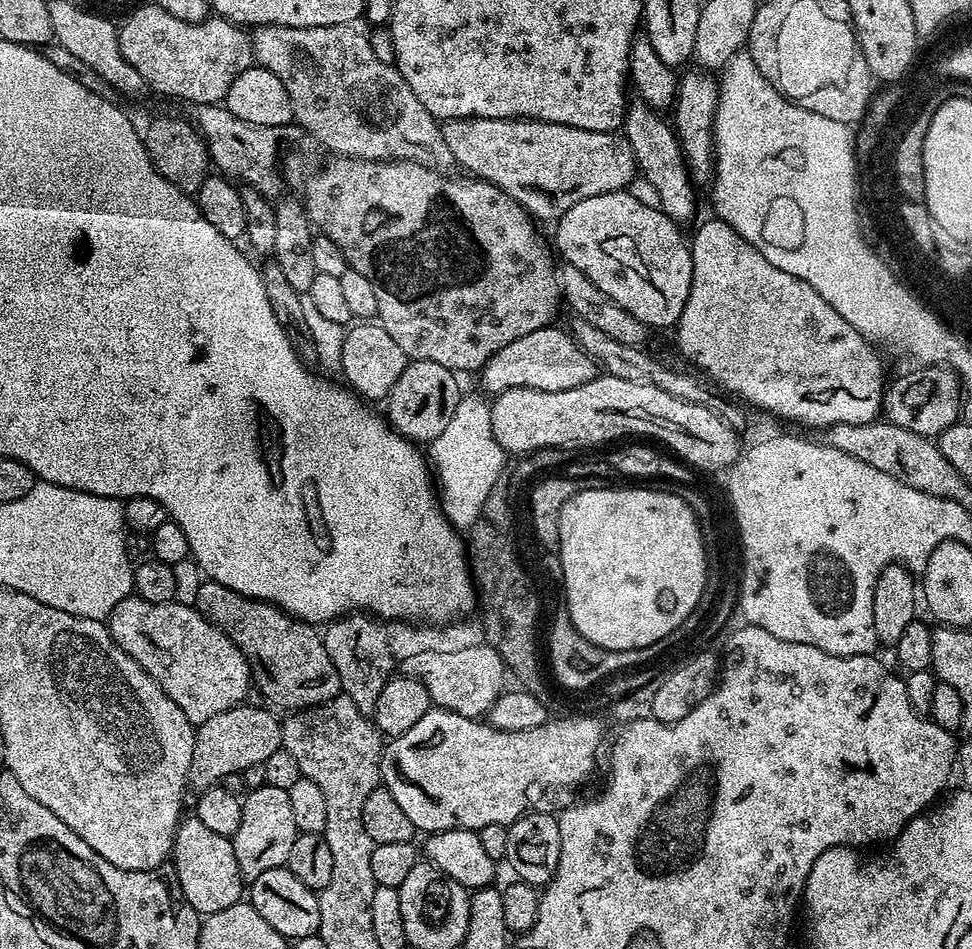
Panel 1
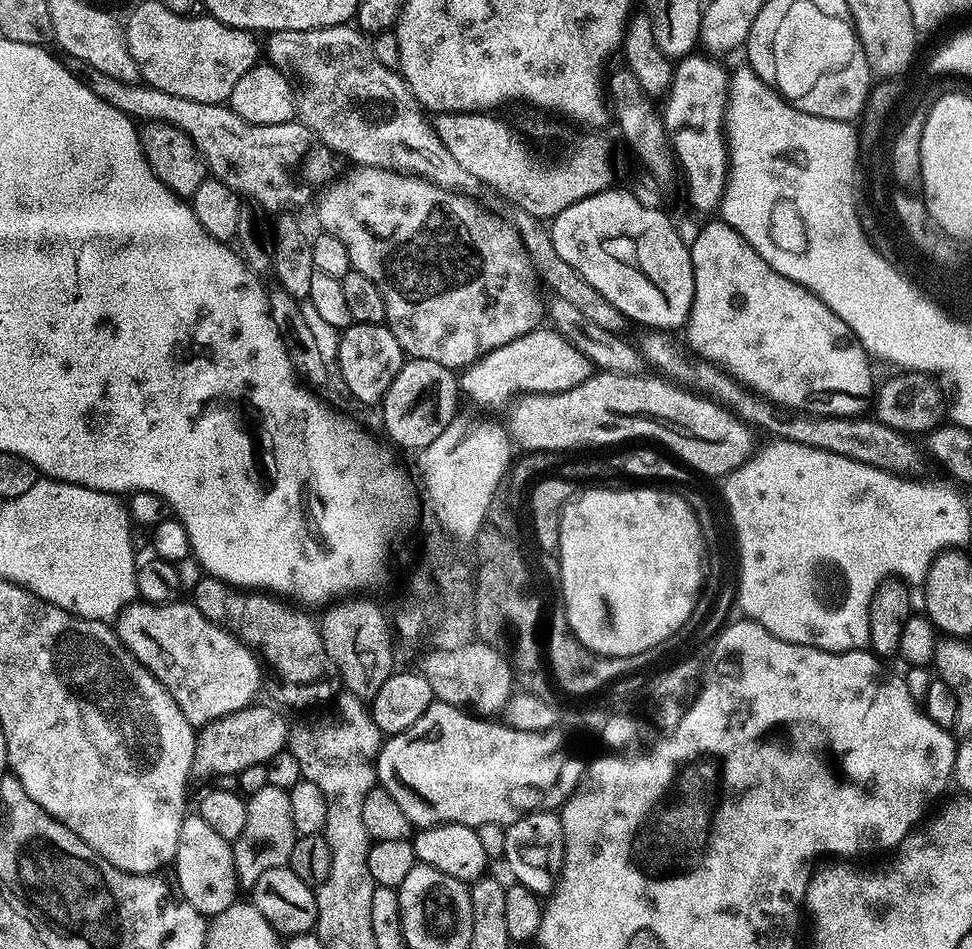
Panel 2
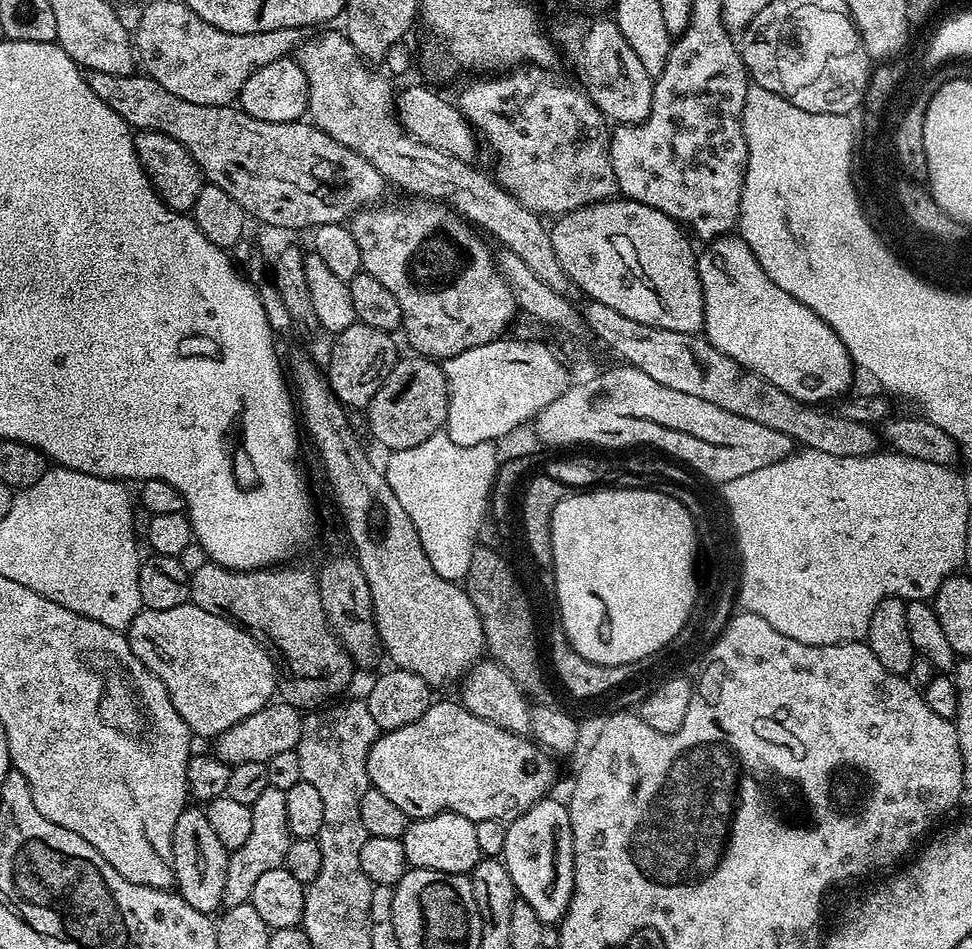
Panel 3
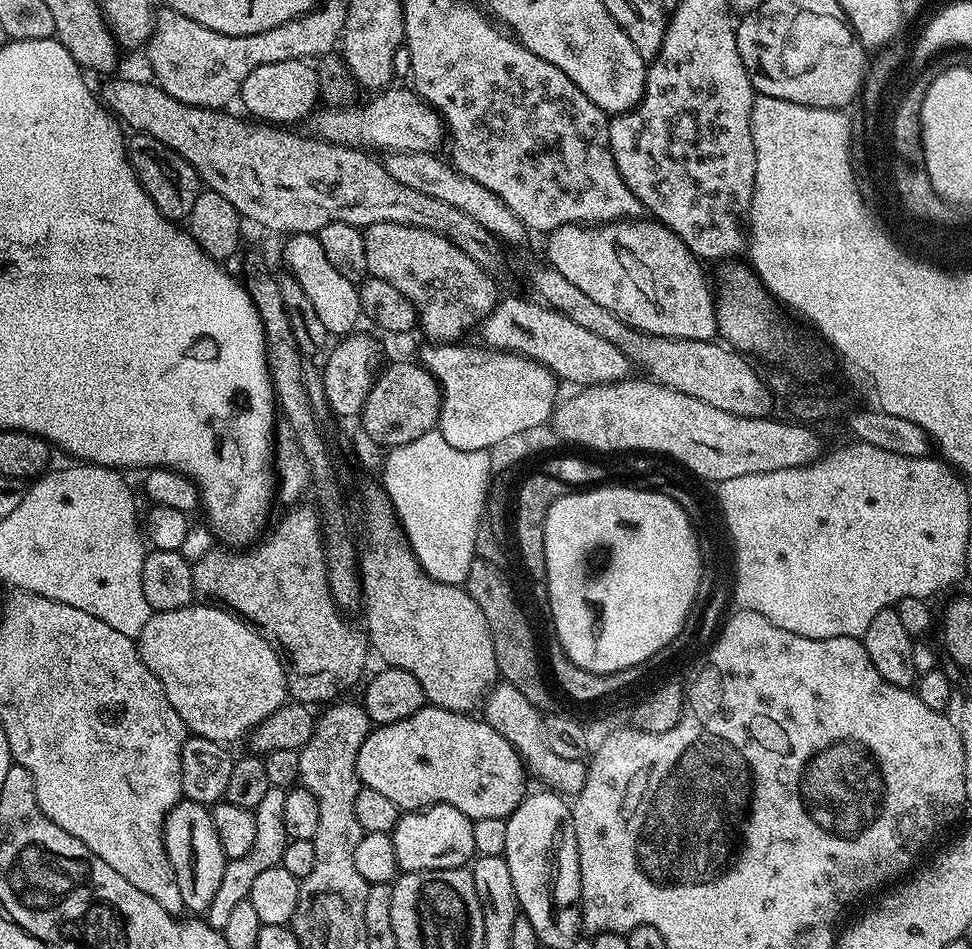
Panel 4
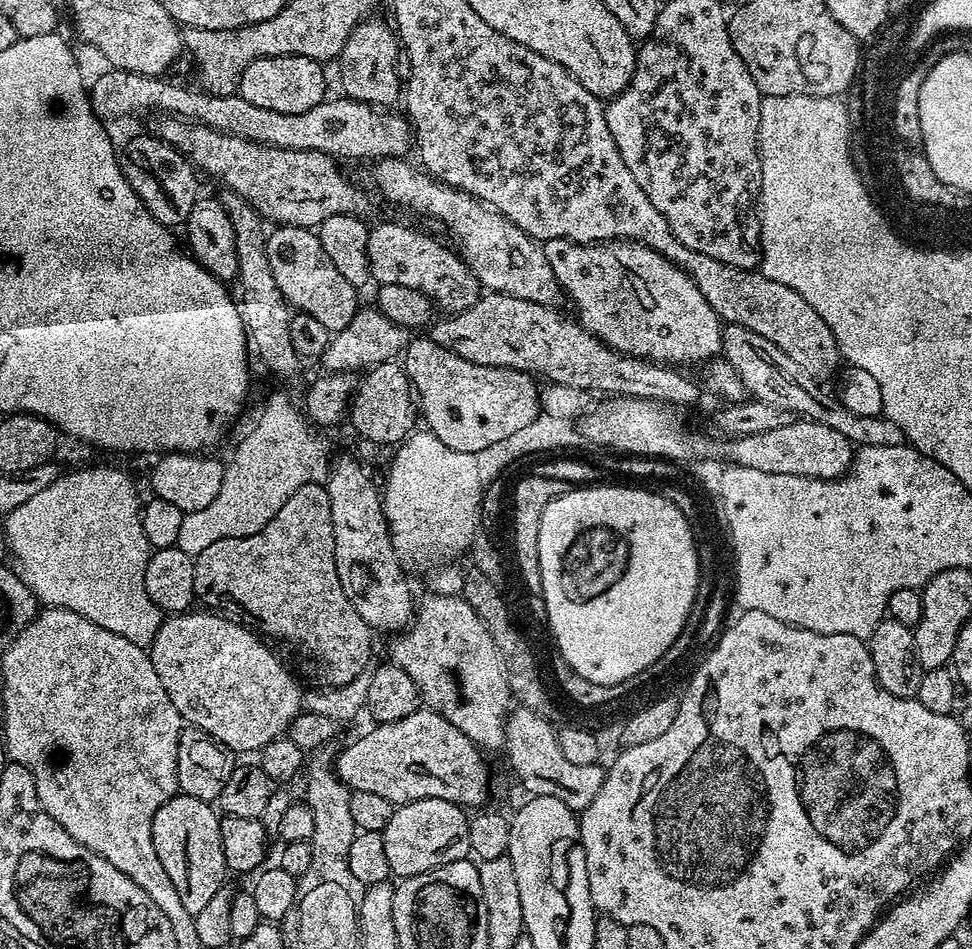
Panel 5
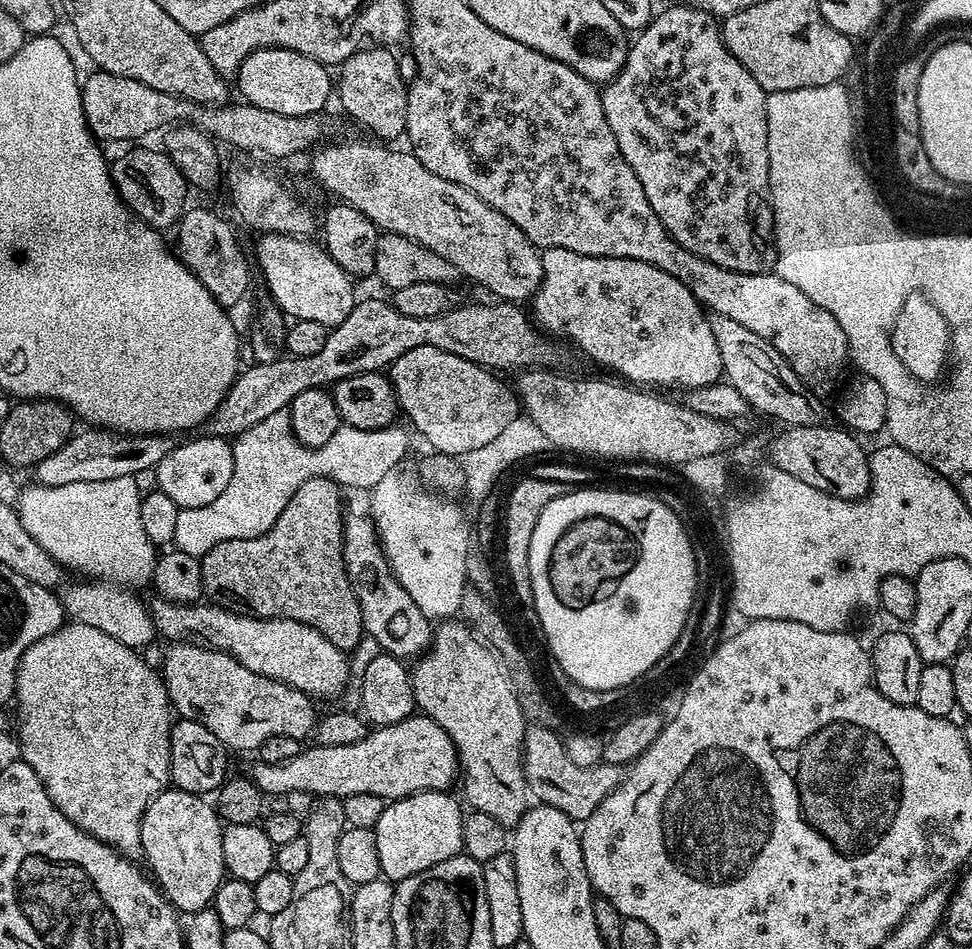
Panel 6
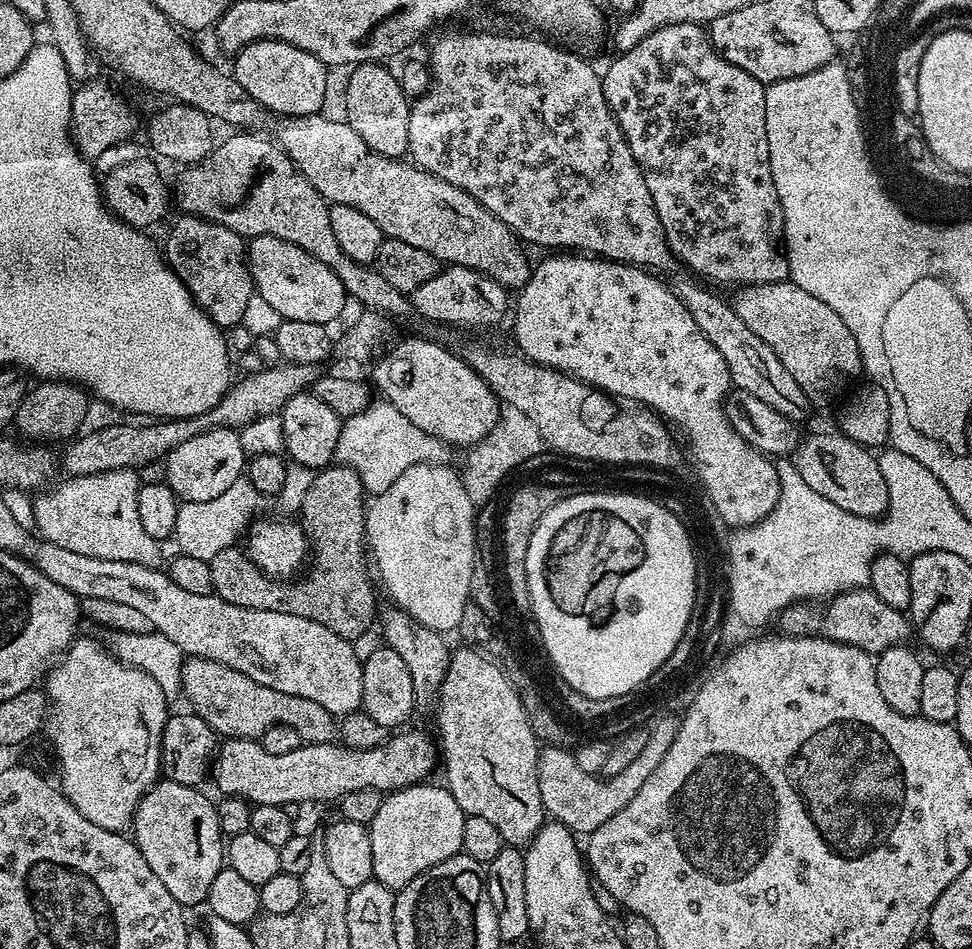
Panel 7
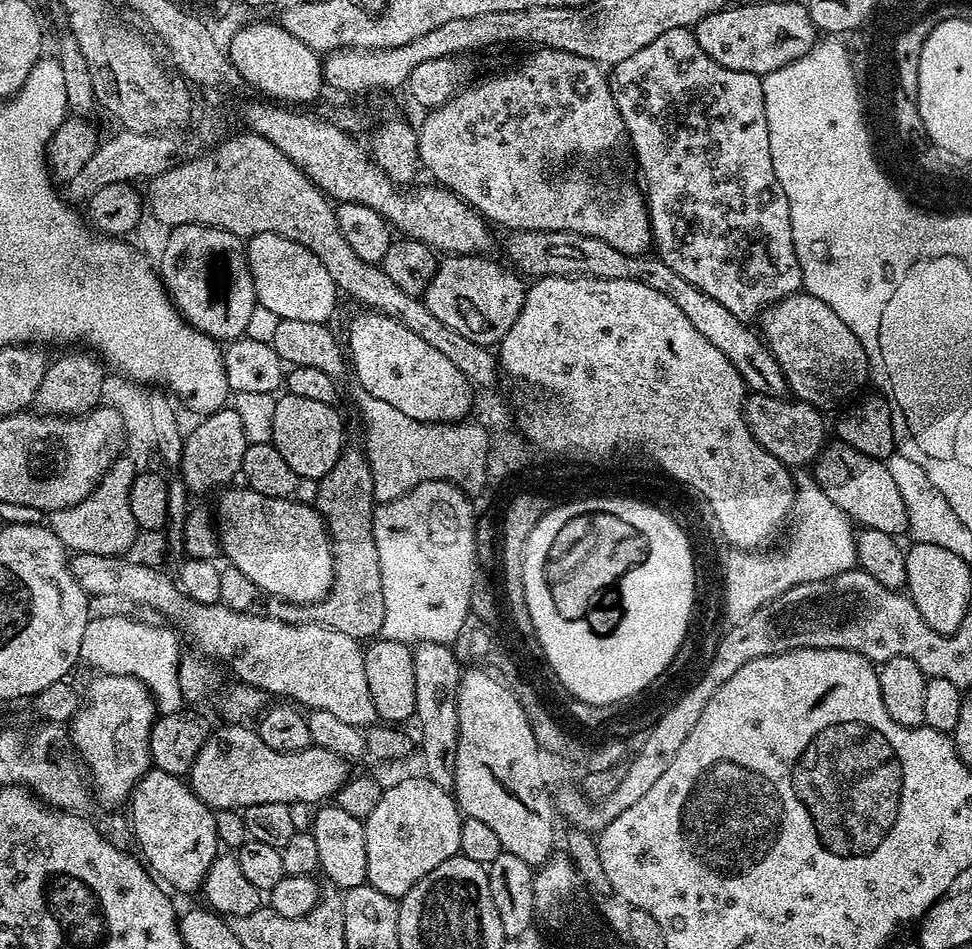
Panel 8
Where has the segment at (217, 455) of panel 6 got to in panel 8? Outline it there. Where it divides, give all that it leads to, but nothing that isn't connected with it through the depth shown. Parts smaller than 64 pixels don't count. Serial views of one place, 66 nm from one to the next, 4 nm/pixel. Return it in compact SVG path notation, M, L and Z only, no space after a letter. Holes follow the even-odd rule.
M225 406L205 415L204 420L184 438L184 449L180 452L179 479L184 481L189 493L208 492L211 488L223 489L241 475L243 455L249 446L242 418L232 406Z

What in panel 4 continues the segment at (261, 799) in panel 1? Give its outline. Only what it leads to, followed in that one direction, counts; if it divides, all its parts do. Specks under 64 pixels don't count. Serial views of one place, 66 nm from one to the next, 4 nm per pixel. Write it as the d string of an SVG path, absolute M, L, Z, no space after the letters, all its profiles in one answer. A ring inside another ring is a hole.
M268 788L266 794L262 797L262 802L258 802L258 806L254 810L256 817L254 818L256 836L254 837L254 847L249 853L244 854L242 858L237 860L229 860L224 865L224 873L222 874L222 882L218 882L218 891L214 894L210 906L206 913L206 923L211 928L223 930L226 921L230 918L230 913L234 911L238 902L248 899L250 894L250 886L254 886L258 874L262 874L266 870L277 867L279 865L282 854L286 850L289 838L286 834L286 826L282 819L285 789Z

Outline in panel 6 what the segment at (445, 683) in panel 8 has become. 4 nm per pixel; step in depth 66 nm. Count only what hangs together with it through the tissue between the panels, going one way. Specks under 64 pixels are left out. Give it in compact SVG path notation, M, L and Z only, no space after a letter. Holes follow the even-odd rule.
M352 490L347 493L344 510L344 565L354 594L362 610L364 631L381 644L389 656L419 657L432 643L434 624L424 616L415 600L400 585L392 572L387 554L372 519L372 506L367 495Z

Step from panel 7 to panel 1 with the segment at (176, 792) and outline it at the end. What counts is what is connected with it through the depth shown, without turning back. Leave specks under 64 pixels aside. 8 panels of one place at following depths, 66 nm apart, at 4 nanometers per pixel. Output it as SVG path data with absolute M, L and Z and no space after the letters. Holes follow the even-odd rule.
M195 818L185 819L176 829L172 856L176 860L176 880L180 883L179 895L185 904L201 914L226 910L226 906L241 903L246 884L240 874L238 858L229 837L214 834Z

